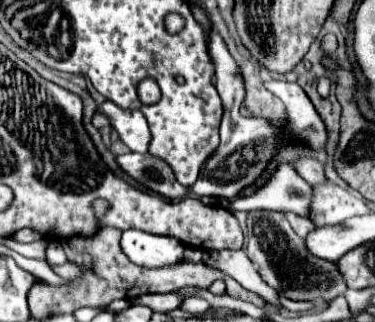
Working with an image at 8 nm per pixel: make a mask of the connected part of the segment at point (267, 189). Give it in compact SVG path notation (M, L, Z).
M278 163L270 179L258 187L252 195L236 197L228 203L228 211L294 211L298 215L308 215L310 205L310 185L294 171L288 163Z

